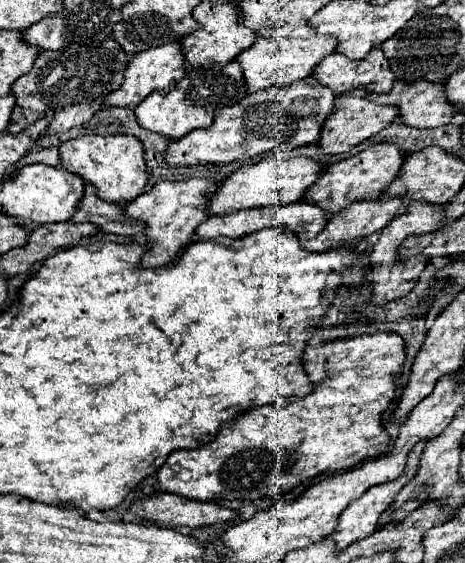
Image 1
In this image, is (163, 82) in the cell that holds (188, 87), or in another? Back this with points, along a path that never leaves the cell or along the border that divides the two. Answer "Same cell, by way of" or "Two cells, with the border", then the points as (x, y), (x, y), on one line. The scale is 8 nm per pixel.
Two cells, with the border (135, 108), (154, 91), (168, 94), (178, 84), (178, 81), (184, 78), (188, 66)

